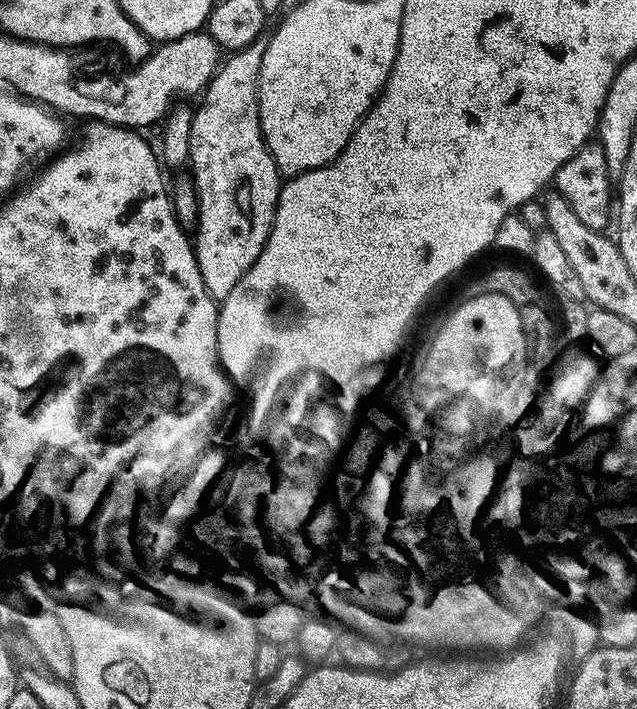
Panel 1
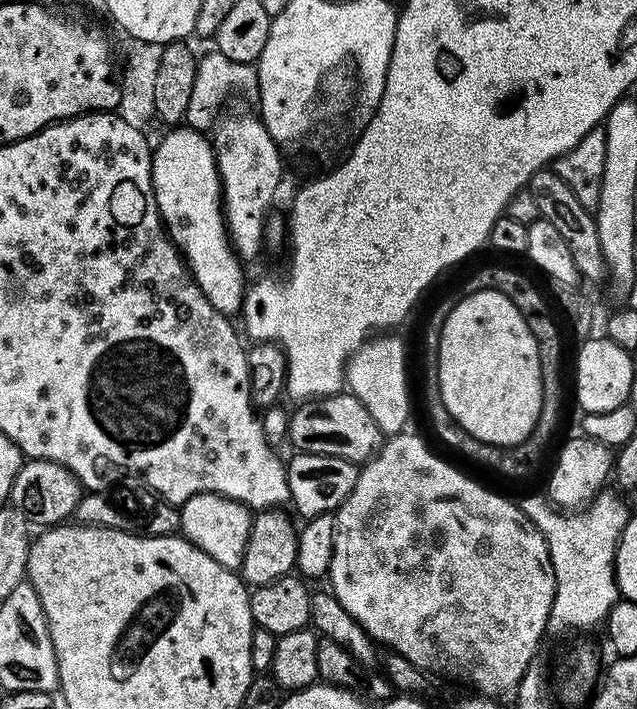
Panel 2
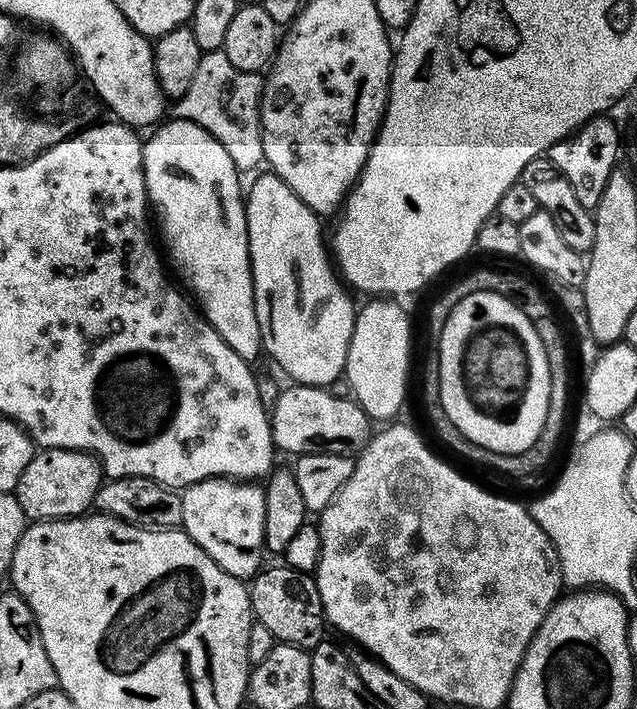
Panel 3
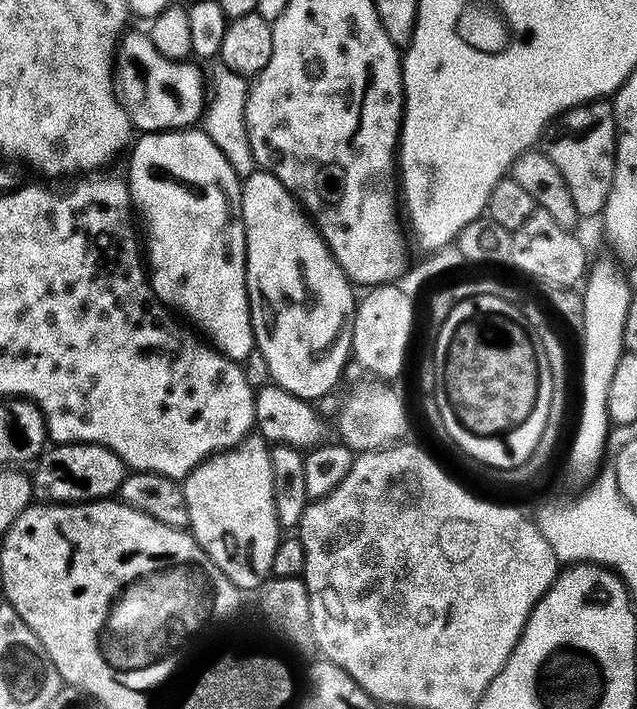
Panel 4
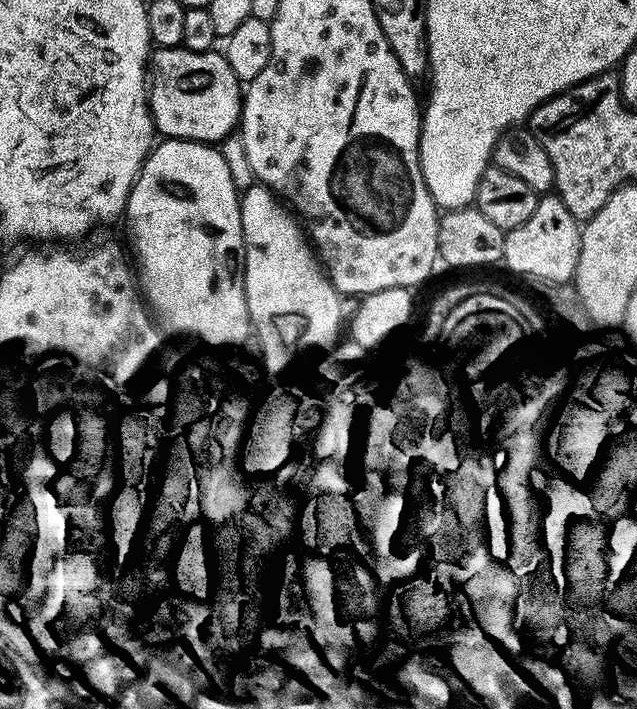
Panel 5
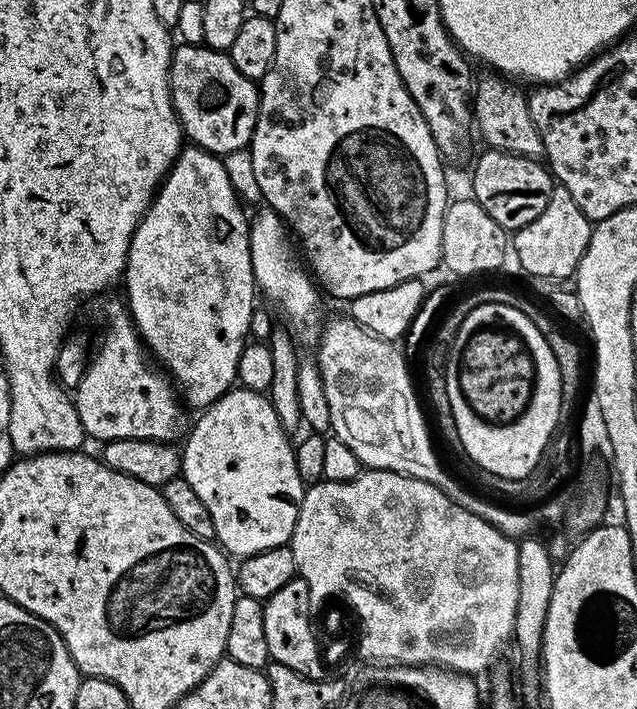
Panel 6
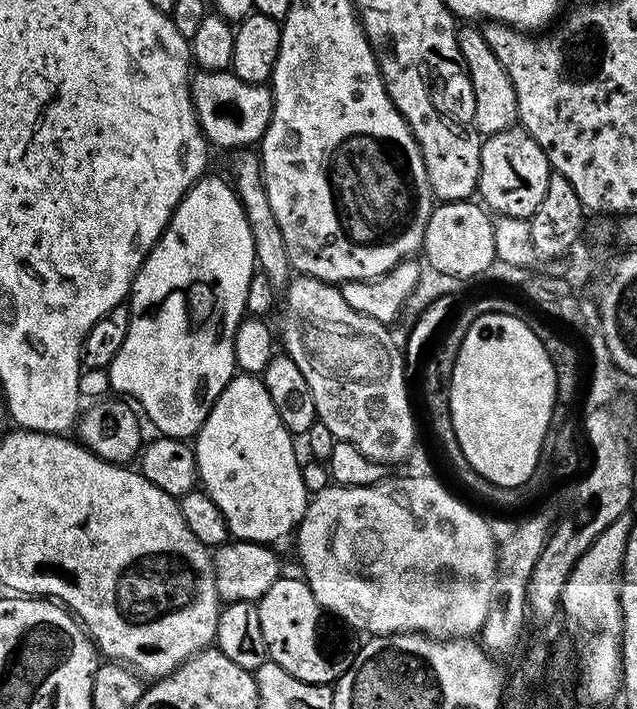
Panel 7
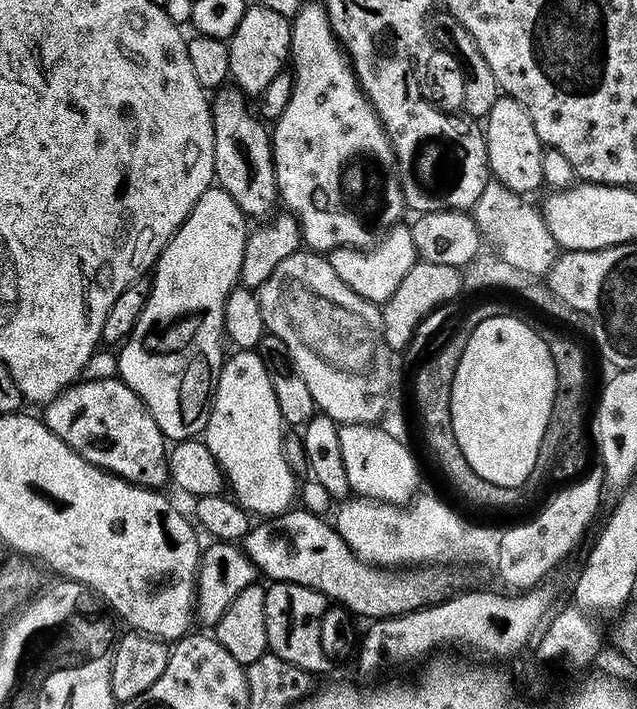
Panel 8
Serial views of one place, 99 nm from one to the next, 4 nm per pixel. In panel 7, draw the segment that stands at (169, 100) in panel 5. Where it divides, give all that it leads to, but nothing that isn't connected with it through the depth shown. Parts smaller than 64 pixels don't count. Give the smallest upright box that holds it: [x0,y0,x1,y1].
[191,71,272,150]

